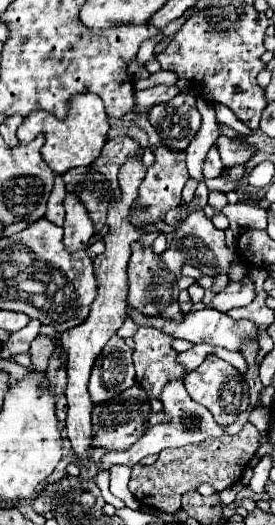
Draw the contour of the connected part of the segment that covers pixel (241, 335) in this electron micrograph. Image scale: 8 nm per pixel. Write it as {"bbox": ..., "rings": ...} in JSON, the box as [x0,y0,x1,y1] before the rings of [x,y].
{"bbox":[129,308,257,350],"rings":[[[201,308],[201,310],[193,310],[189,314],[183,316],[183,322],[173,322],[173,320],[165,320],[165,318],[151,318],[151,316],[145,316],[137,310],[129,310],[129,316],[135,320],[135,324],[139,326],[153,326],[153,328],[159,328],[161,332],[173,336],[173,338],[181,338],[181,340],[187,340],[191,344],[201,344],[201,342],[207,342],[211,346],[221,346],[221,348],[227,348],[227,350],[241,350],[245,346],[247,340],[257,340],[257,326],[249,320],[233,320],[231,316],[215,310],[215,308]]]}

